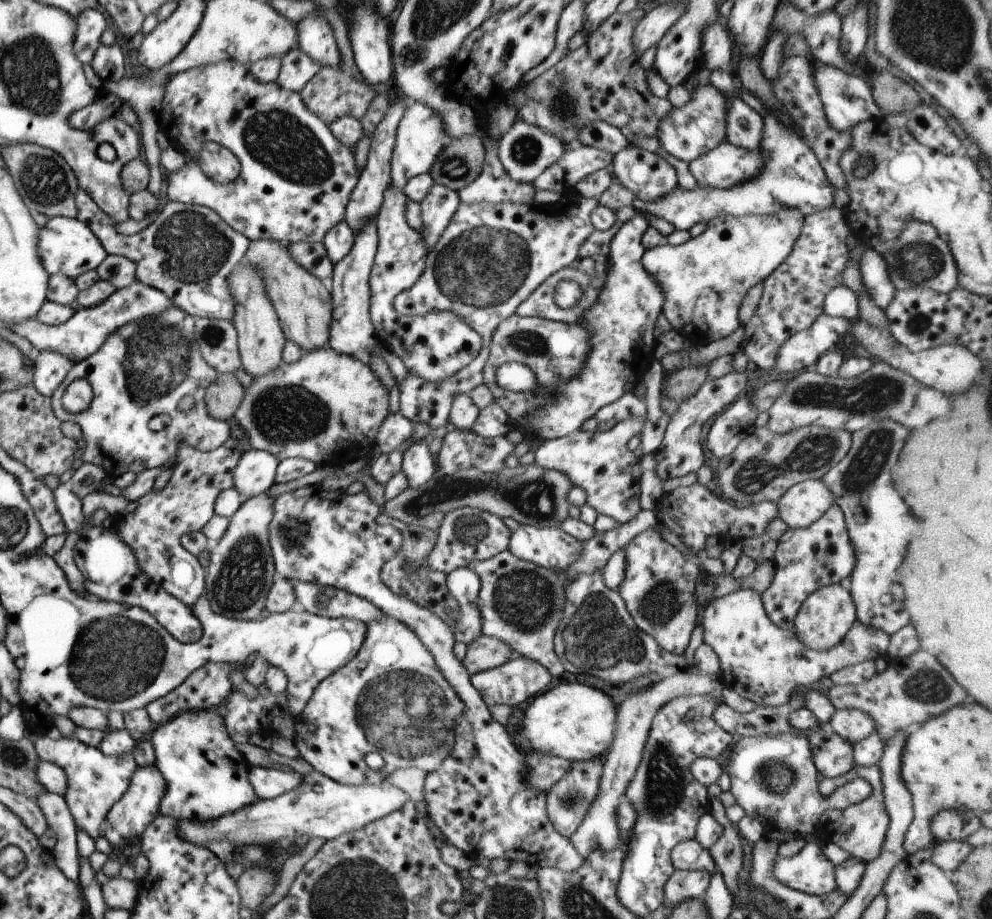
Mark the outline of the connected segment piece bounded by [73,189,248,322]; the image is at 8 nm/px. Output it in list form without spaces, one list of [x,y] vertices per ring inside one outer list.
[[[78,189],[73,200],[77,208],[75,219],[85,224],[97,236],[97,240],[107,255],[118,255],[133,262],[135,281],[159,290],[169,300],[173,300],[177,308],[193,318],[221,319],[232,322],[235,302],[233,302],[233,296],[229,294],[227,279],[231,276],[233,266],[243,260],[248,241],[243,234],[233,231],[233,228],[225,224],[211,208],[168,201],[159,211],[157,218],[145,229],[133,236],[125,236],[115,231],[117,222],[103,214],[83,190]]]

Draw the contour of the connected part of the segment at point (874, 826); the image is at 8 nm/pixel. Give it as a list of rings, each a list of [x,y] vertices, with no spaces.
[[[854,765],[851,770],[843,774],[843,776],[831,779],[822,777],[818,782],[818,793],[821,794],[821,796],[829,796],[835,789],[856,778],[864,779],[865,782],[869,783],[871,794],[869,794],[865,800],[861,800],[858,804],[847,806],[844,810],[825,810],[825,812],[819,816],[816,835],[820,844],[836,844],[838,848],[845,850],[850,857],[863,860],[863,862],[867,863],[872,862],[879,855],[890,822],[889,815],[884,806],[879,765]]]

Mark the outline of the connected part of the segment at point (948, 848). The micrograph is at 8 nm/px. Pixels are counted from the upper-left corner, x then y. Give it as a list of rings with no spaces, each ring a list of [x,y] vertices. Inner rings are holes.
[[[961,840],[934,841],[931,861],[945,874],[959,870],[972,848]]]

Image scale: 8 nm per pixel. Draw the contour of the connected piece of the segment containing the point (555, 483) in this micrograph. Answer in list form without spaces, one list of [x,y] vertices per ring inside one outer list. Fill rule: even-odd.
[[[535,462],[527,466],[502,468],[495,472],[480,472],[477,468],[467,468],[450,476],[434,474],[429,482],[419,488],[405,488],[393,500],[385,501],[379,512],[392,520],[409,524],[418,522],[432,512],[444,514],[455,508],[474,507],[499,518],[509,517],[520,524],[536,528],[557,528],[568,518],[567,492],[571,482],[557,470],[540,468]]]

